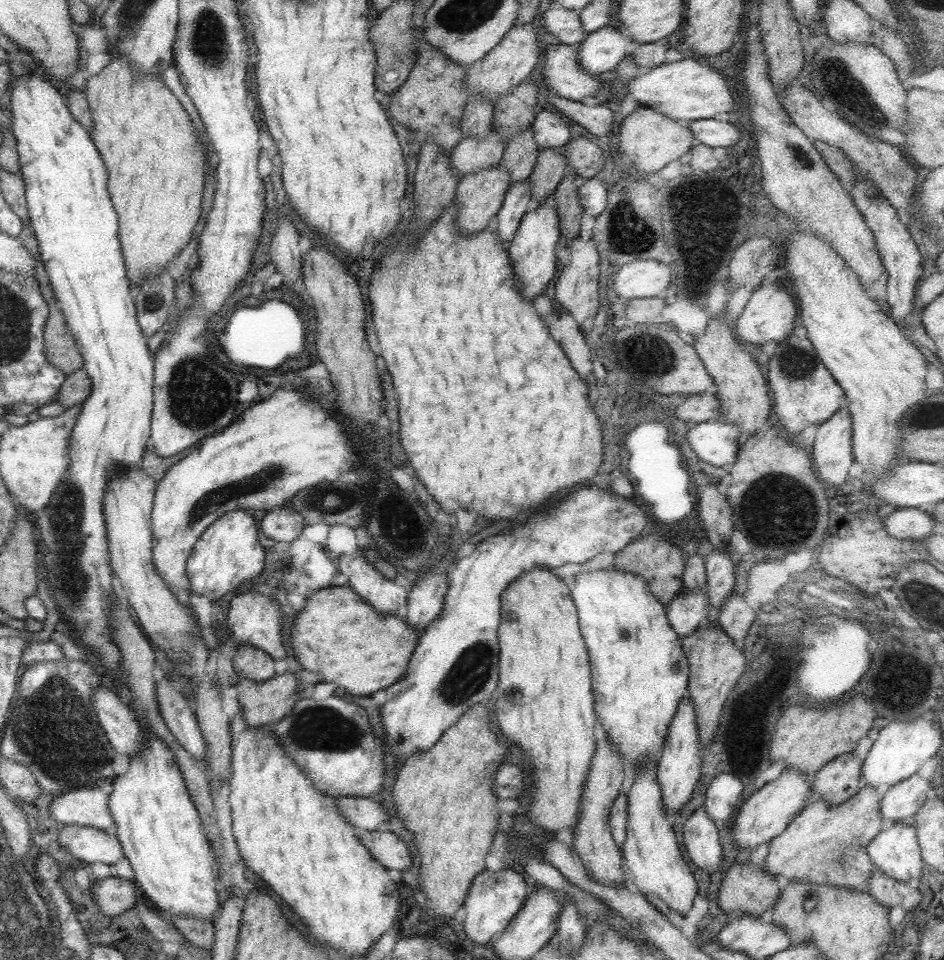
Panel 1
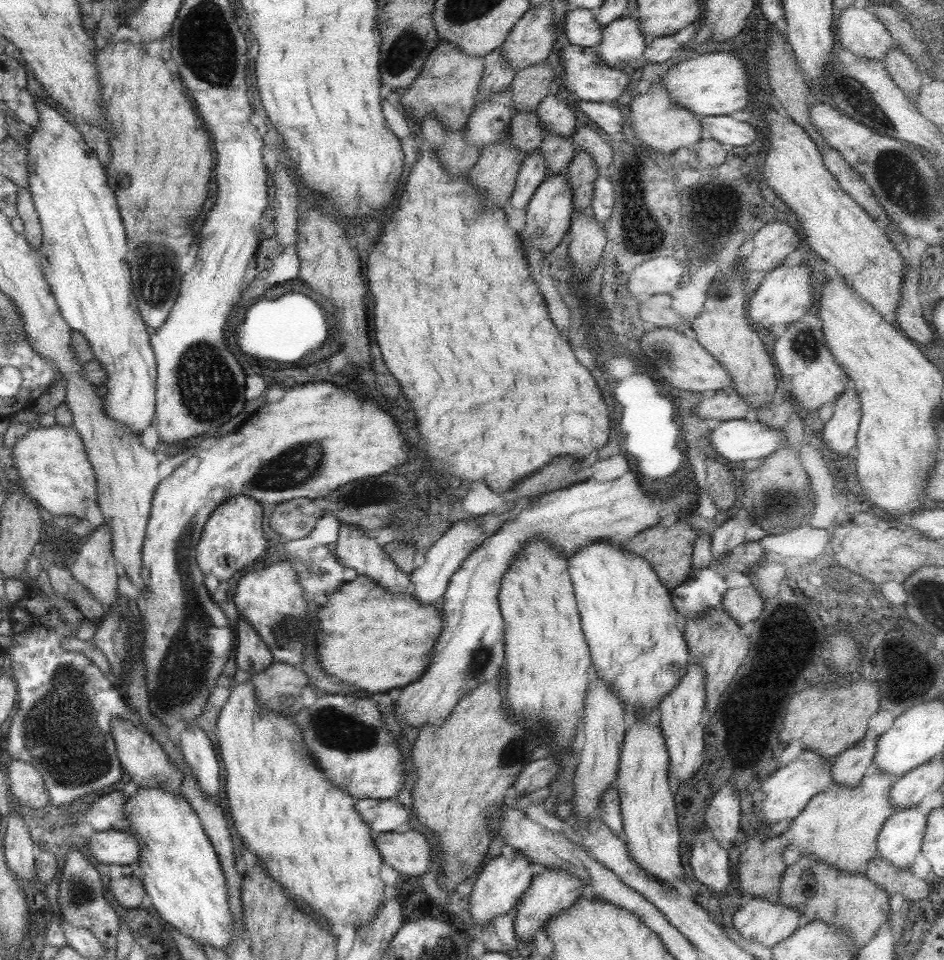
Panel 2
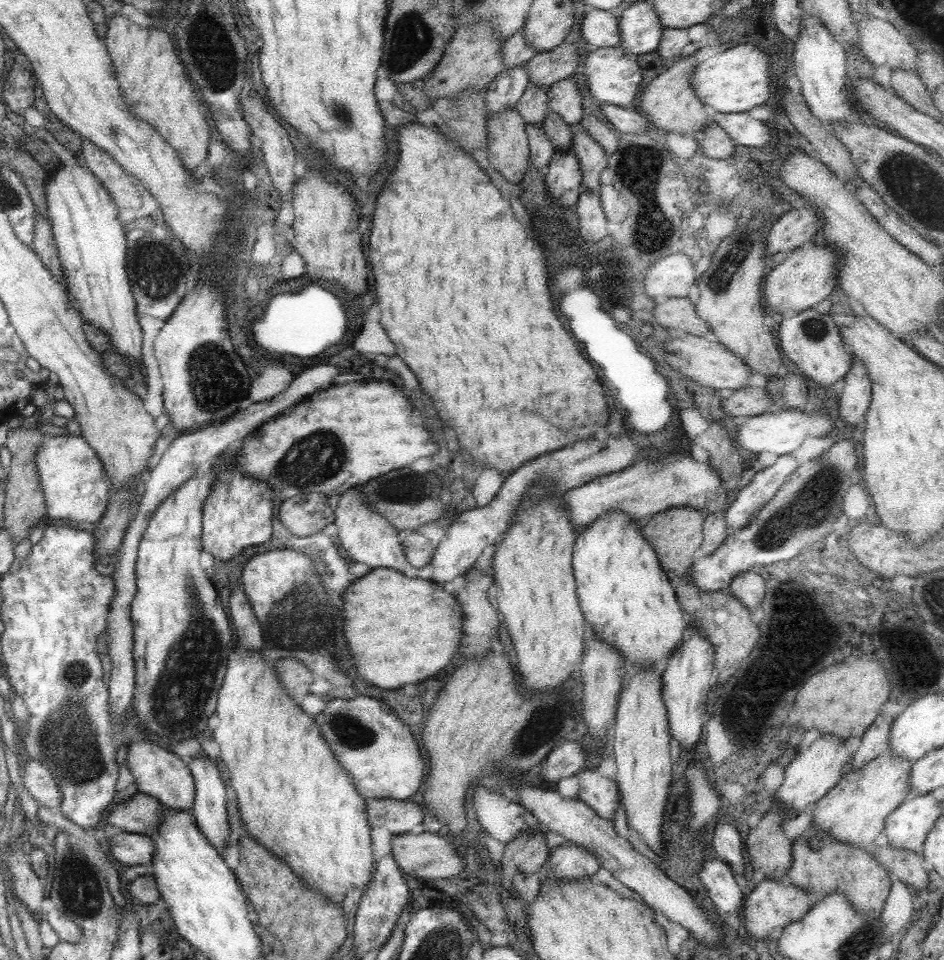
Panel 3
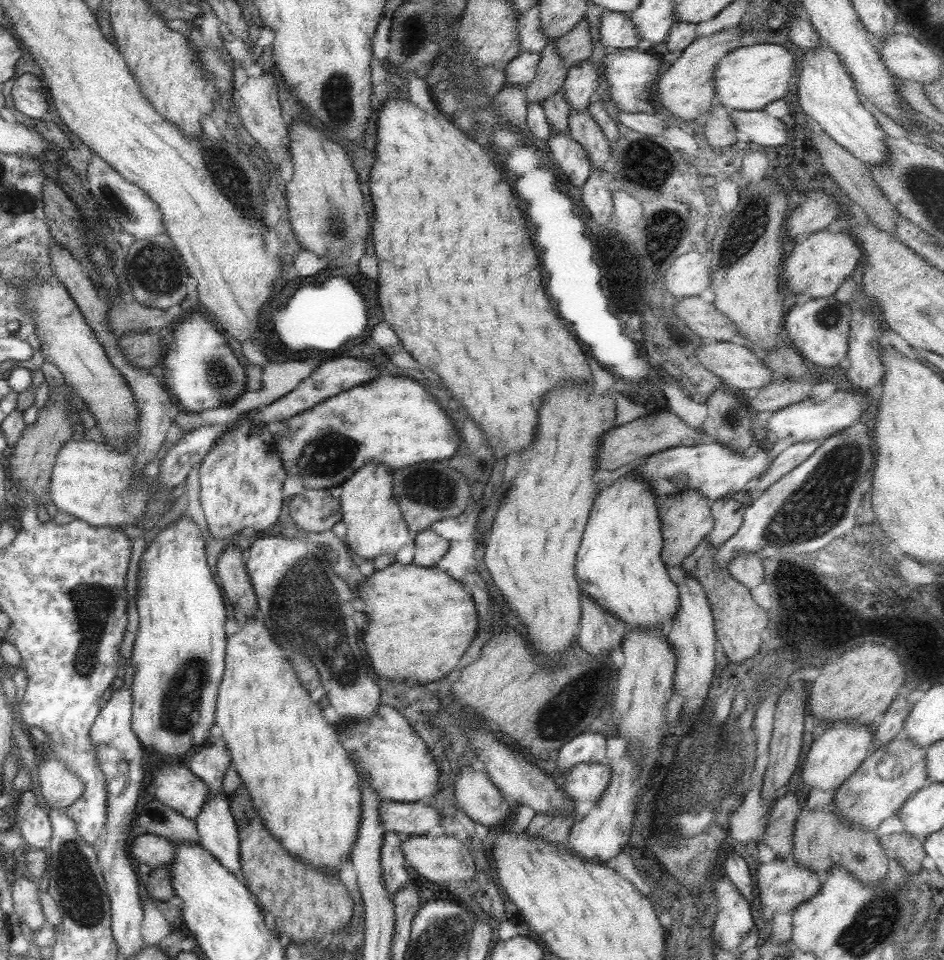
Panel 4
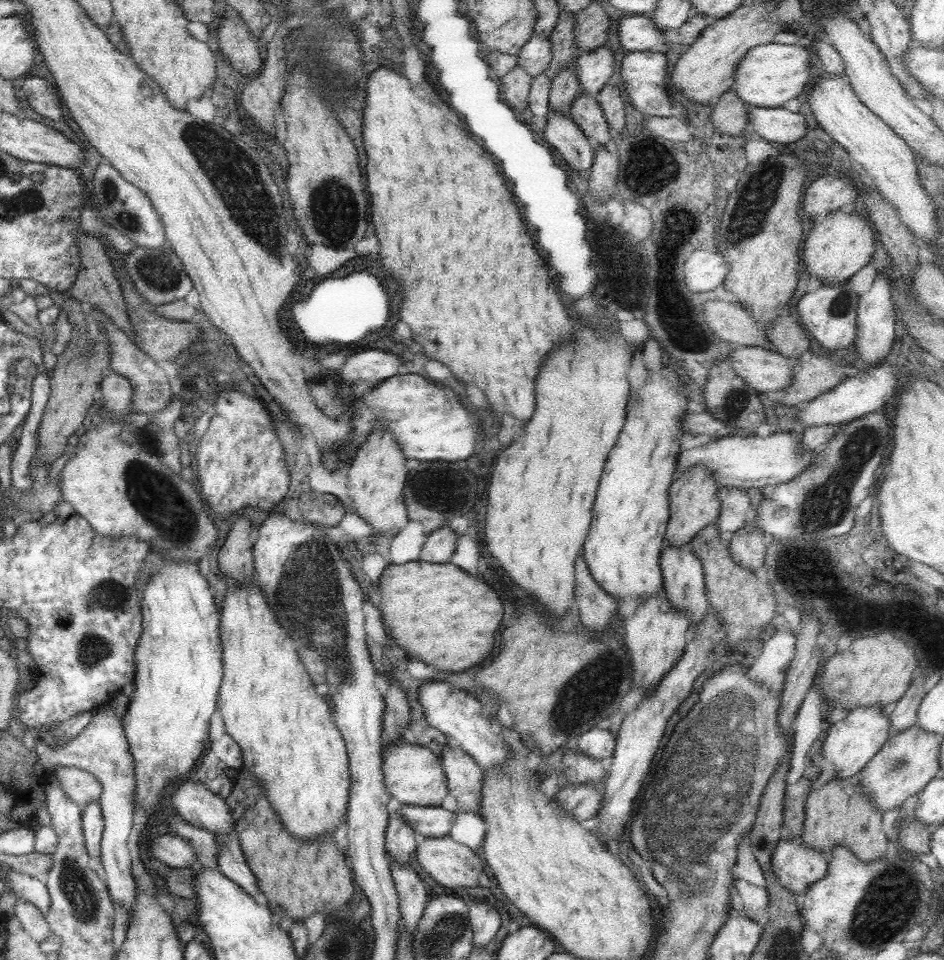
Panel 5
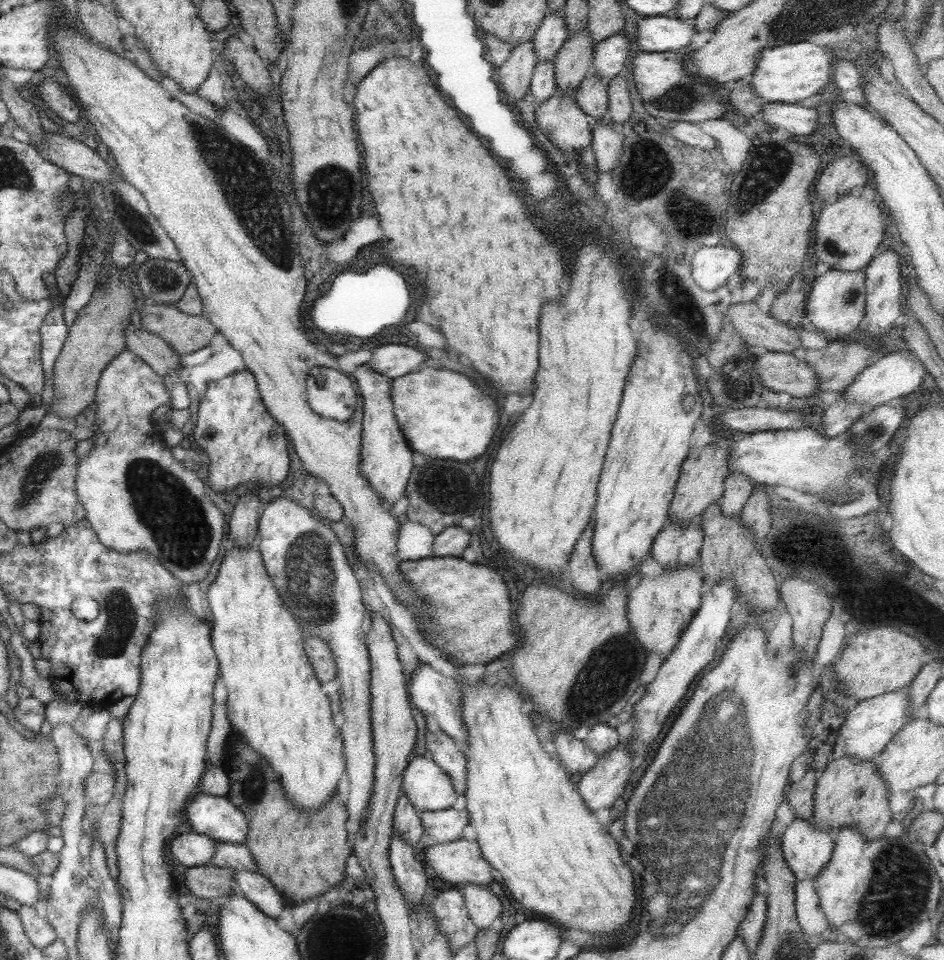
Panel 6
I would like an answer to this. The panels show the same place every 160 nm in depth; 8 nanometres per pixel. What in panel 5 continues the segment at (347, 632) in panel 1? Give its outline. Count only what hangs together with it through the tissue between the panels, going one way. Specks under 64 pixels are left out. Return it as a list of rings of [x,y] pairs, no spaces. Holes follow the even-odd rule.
[[[449,527],[430,532],[421,545],[417,561],[388,564],[375,586],[381,622],[389,630],[393,644],[447,675],[475,667],[489,654],[503,616],[501,602],[483,576],[473,577],[448,562],[456,540]]]

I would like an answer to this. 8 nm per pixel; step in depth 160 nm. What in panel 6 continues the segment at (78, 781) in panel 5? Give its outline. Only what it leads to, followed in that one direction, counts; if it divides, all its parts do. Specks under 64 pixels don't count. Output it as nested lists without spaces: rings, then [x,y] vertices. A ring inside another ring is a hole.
[[[99,756],[94,758],[91,772],[83,780],[84,797],[89,807],[104,806],[113,792],[114,775],[107,761]]]

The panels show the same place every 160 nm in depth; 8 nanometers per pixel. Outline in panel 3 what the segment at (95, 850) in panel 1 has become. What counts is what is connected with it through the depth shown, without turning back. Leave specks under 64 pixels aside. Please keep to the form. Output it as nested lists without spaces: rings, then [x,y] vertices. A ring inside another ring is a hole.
[[[119,833],[108,838],[109,854],[119,864],[133,866],[150,862],[154,845],[149,836],[133,833]]]

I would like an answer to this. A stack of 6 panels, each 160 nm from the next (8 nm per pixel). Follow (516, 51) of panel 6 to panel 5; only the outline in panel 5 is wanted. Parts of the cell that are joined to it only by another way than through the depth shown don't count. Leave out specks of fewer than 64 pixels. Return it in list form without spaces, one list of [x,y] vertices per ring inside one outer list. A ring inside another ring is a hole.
[[[514,66],[497,81],[504,103],[512,107],[517,115],[520,115],[527,106],[526,98],[532,78],[520,66]]]

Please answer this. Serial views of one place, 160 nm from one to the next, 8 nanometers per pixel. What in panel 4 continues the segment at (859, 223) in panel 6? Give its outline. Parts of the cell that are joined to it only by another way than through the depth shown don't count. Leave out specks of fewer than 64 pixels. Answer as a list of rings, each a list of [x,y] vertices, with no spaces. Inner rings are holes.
[[[825,228],[797,240],[789,256],[783,260],[780,276],[782,290],[794,295],[805,294],[810,299],[832,295],[861,258],[859,245],[848,233],[843,230],[829,232]]]

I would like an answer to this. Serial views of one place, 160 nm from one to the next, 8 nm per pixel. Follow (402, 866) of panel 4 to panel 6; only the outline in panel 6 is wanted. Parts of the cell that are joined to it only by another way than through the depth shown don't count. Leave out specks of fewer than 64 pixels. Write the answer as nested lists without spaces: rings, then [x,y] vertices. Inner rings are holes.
[[[401,791],[396,798],[392,822],[392,833],[396,832],[400,839],[409,846],[413,846],[423,834],[419,812],[411,806],[411,803]]]

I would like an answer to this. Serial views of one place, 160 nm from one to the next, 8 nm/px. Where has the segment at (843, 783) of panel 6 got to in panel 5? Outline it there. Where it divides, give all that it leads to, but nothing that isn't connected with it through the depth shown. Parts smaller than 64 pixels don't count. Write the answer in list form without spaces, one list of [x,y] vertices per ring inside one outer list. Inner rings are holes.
[[[834,777],[831,781],[827,781],[821,788],[815,788],[807,793],[804,804],[804,819],[802,822],[802,834],[800,842],[807,848],[816,849],[823,857],[828,860],[830,852],[838,845],[844,845],[845,848],[856,856],[857,860],[871,862],[877,860],[886,854],[887,837],[882,831],[882,815],[872,805],[873,802],[868,800],[868,796],[864,790],[860,788],[860,784],[851,784],[843,787],[842,779]]]

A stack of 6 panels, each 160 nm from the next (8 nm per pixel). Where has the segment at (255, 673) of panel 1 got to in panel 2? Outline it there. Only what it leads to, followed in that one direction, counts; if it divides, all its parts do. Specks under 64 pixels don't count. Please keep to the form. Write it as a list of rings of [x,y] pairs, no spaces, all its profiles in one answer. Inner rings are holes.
[[[240,616],[234,630],[235,667],[250,675],[265,671],[274,662],[259,635]]]

